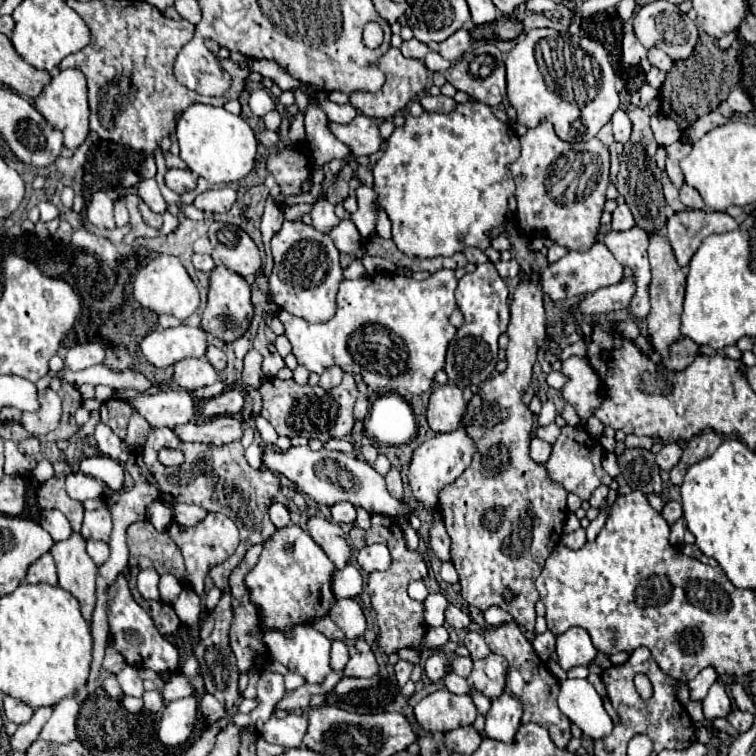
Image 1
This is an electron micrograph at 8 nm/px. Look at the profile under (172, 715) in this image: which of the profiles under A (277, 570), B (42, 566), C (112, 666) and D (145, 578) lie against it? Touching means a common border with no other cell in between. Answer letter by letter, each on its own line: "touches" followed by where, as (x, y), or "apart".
A: apart
B: apart
C: apart
D: apart

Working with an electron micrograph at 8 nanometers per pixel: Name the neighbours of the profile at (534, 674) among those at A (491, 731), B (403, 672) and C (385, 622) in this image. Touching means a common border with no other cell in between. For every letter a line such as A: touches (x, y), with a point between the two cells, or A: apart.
A: touches (519, 701)
B: apart
C: apart

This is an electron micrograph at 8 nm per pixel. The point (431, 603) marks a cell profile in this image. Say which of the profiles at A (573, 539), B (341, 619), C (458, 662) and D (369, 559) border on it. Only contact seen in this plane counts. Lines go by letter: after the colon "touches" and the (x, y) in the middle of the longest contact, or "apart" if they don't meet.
A: apart
B: apart
C: apart
D: apart

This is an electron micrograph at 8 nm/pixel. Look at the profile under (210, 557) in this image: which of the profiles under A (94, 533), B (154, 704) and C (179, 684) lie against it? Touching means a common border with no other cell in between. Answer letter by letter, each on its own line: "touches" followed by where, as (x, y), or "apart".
A: apart
B: apart
C: apart

